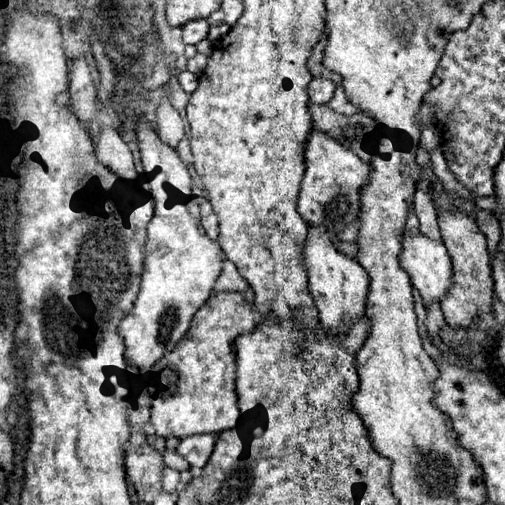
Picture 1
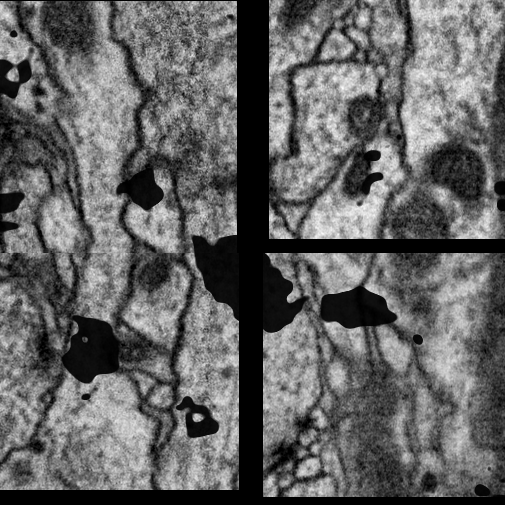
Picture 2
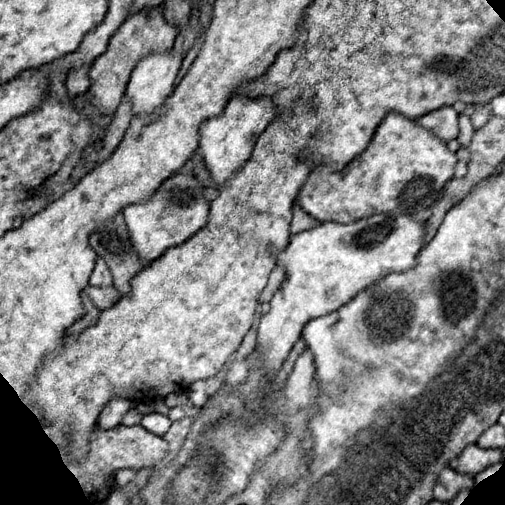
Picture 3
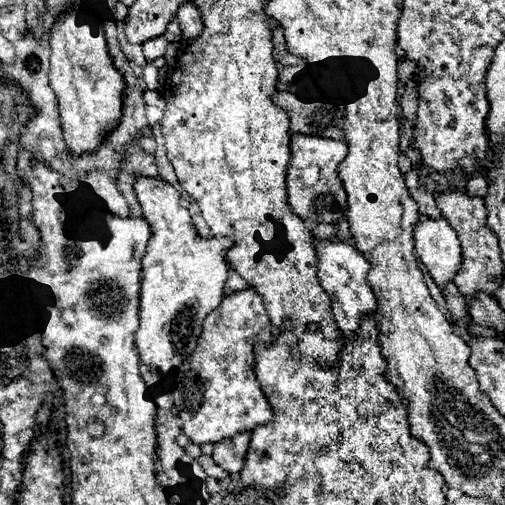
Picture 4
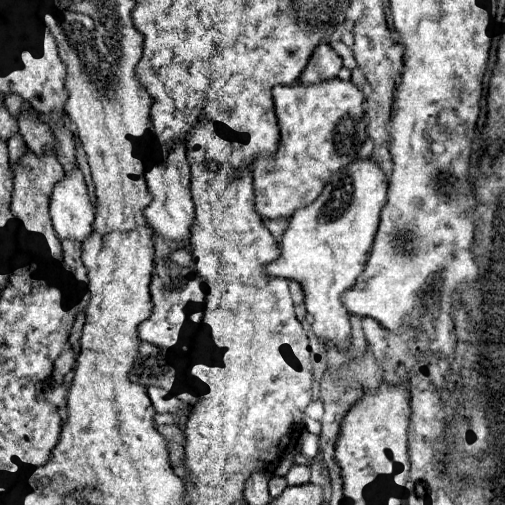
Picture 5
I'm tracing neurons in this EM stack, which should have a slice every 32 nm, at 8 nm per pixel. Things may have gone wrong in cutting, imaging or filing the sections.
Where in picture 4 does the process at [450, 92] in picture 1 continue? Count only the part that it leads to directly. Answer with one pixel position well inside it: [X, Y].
[451, 26]

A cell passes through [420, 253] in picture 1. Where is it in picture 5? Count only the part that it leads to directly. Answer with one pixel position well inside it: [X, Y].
[72, 212]

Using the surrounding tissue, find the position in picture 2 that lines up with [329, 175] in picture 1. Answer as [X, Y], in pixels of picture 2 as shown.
[158, 310]

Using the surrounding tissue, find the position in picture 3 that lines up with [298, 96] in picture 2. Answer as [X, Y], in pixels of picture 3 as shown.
[381, 134]

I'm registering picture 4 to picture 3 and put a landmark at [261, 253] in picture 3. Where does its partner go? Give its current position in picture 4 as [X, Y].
[231, 231]

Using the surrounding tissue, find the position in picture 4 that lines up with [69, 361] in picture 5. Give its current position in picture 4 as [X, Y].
[404, 103]

